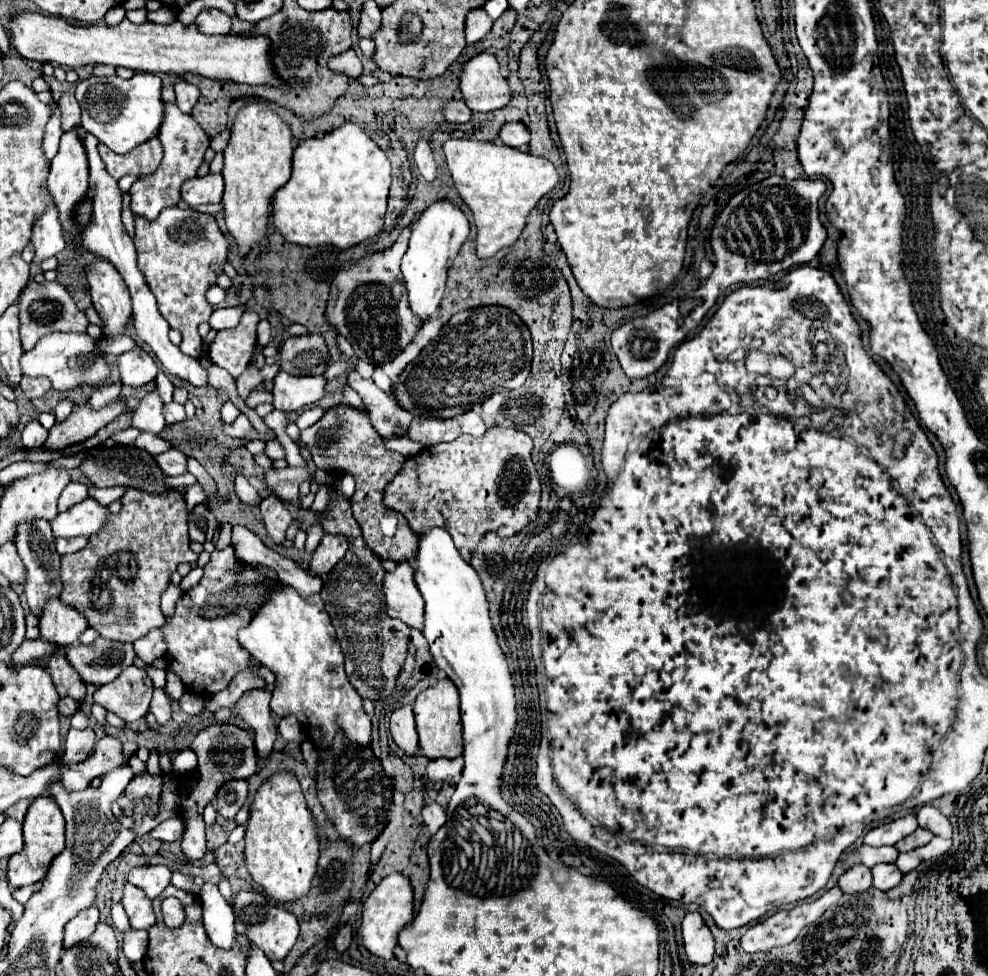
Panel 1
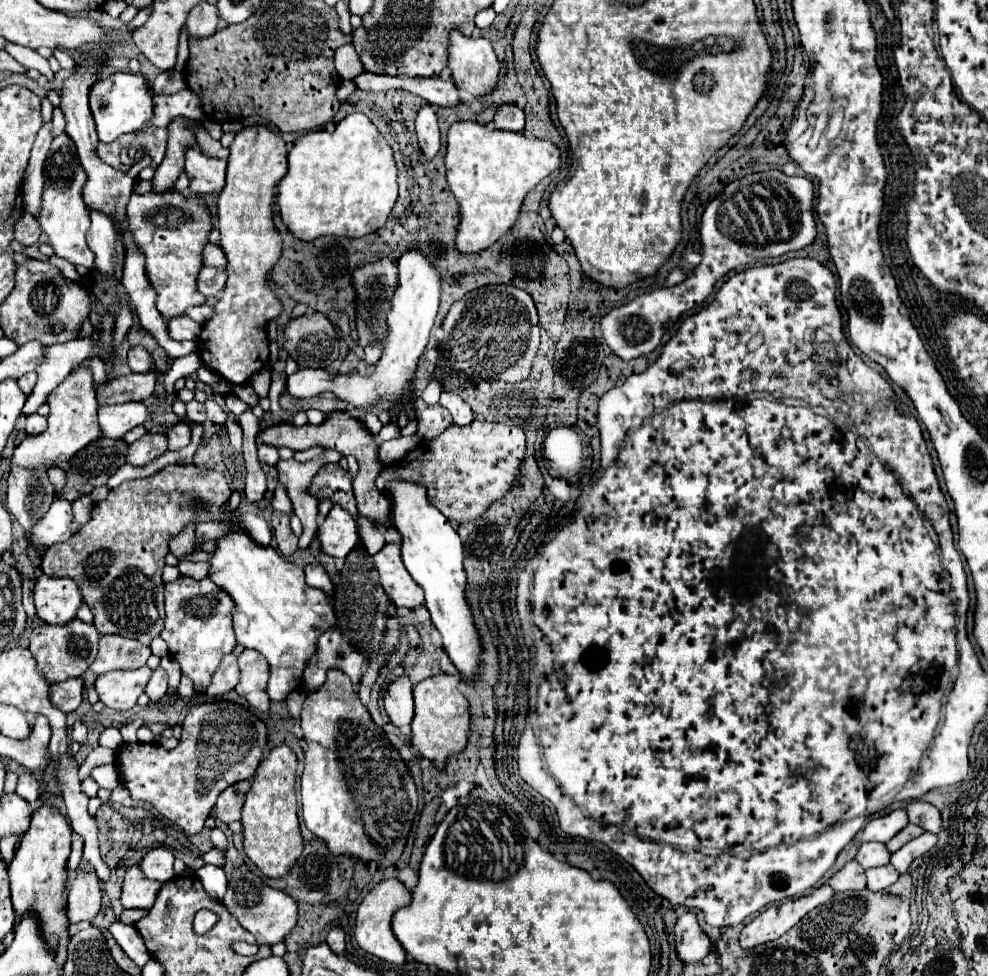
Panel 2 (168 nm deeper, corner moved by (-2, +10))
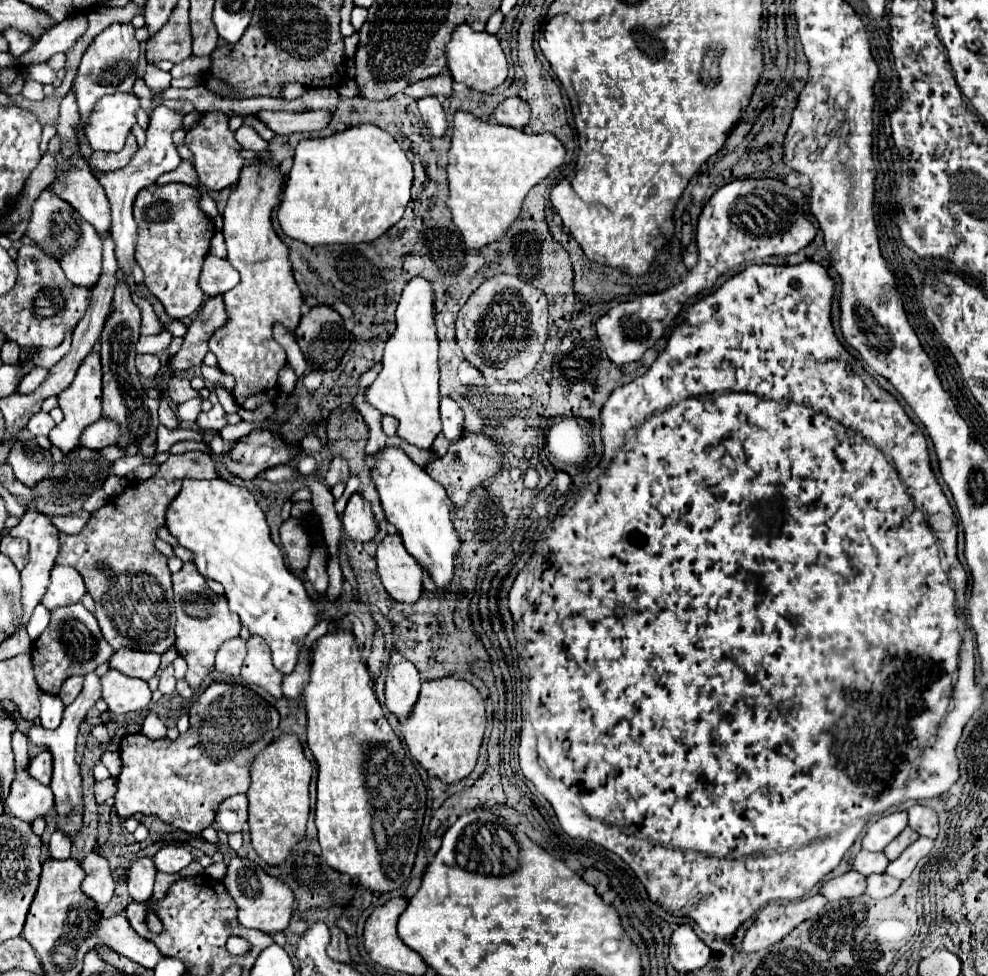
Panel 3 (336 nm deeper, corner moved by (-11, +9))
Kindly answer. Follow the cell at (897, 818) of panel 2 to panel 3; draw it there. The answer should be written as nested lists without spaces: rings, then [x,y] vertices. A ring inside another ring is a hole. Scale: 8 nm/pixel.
[[[894,812],[888,816],[882,816],[878,822],[870,824],[868,832],[862,838],[862,848],[870,852],[884,850],[904,828],[908,826],[908,814],[906,812]]]

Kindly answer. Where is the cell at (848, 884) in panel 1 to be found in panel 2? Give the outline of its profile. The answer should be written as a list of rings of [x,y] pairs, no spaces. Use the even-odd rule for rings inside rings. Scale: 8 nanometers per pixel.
[[[849,861],[841,871],[825,881],[835,893],[839,891],[857,891],[865,887],[865,871],[857,861]]]

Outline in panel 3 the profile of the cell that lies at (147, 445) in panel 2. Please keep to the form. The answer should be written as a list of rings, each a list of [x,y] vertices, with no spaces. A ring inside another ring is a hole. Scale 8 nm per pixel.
[[[138,452],[136,456],[124,456],[124,458],[120,458],[120,460],[116,460],[116,462],[112,464],[112,474],[116,474],[116,476],[126,476],[128,472],[136,470],[136,468],[142,466],[144,462],[146,462],[146,458],[142,456],[142,452]]]

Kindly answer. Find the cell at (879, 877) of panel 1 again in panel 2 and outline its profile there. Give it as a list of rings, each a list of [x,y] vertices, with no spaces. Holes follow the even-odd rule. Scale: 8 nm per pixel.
[[[891,865],[867,869],[865,875],[867,875],[867,889],[871,891],[883,891],[889,885],[893,885],[893,881],[899,877],[899,873]]]

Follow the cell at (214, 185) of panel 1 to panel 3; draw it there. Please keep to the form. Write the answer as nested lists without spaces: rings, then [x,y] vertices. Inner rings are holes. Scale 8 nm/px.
[[[206,112],[202,116],[200,126],[188,130],[186,146],[194,154],[194,168],[198,172],[202,186],[206,186],[208,190],[224,190],[226,186],[238,182],[240,170],[244,166],[244,158],[240,158],[238,154],[240,144],[234,140],[234,132],[230,132],[228,116],[224,112]]]

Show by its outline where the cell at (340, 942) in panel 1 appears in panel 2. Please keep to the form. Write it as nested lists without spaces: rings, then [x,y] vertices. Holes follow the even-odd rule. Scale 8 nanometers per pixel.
[[[333,927],[333,929],[329,931],[329,935],[327,935],[327,945],[331,947],[333,953],[343,955],[343,951],[345,951],[345,933],[343,933],[341,927]]]

